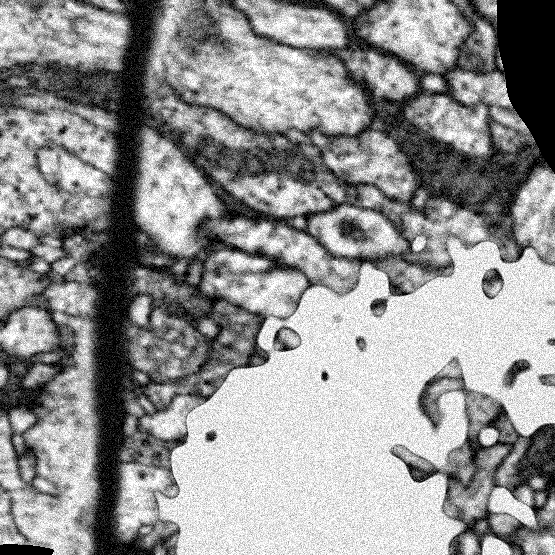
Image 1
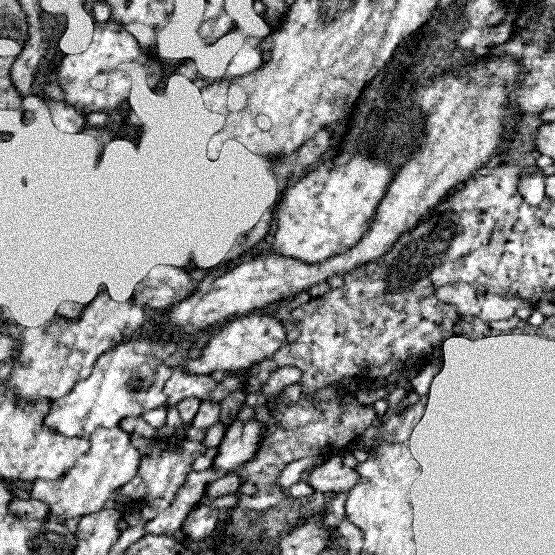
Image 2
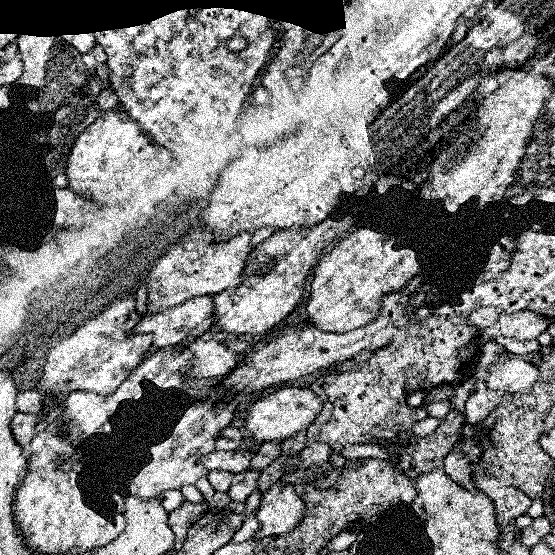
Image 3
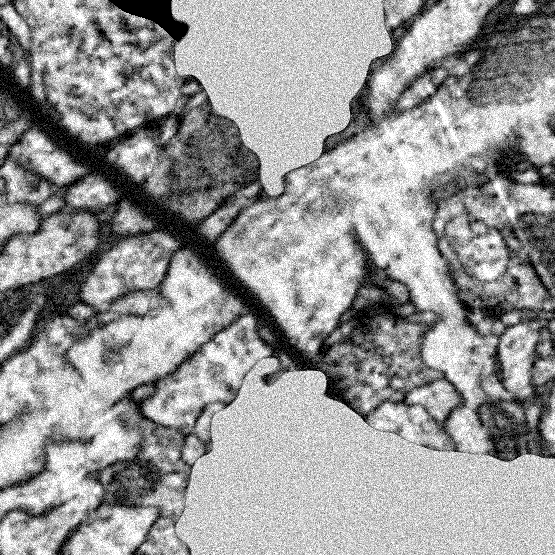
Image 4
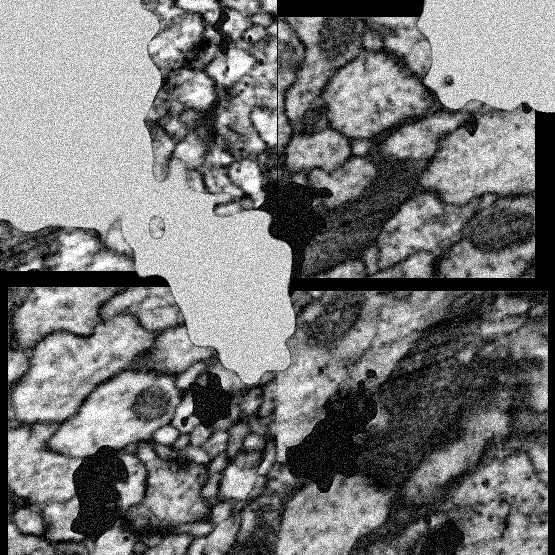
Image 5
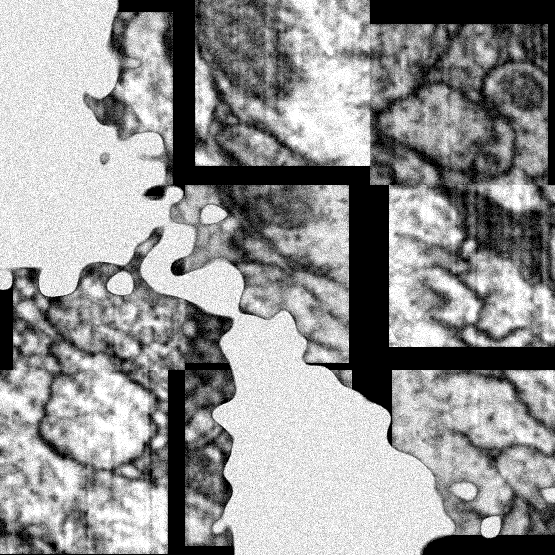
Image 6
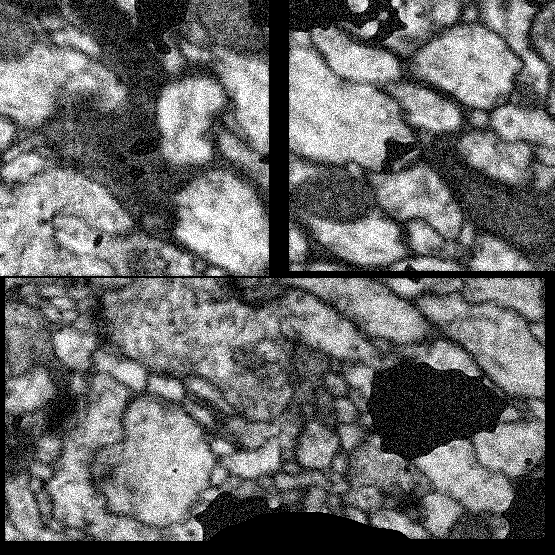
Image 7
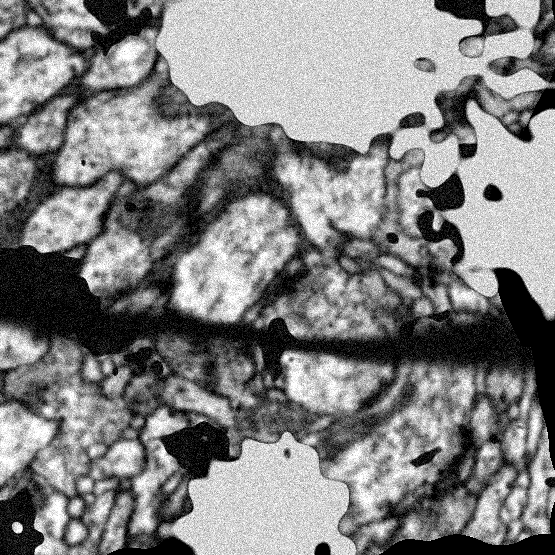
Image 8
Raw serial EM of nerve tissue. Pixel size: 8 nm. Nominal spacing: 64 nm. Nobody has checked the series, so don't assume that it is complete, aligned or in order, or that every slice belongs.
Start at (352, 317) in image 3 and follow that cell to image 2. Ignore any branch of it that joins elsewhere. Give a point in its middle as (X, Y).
(325, 213)

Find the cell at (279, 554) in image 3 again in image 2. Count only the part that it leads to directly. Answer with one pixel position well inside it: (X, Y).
(230, 484)

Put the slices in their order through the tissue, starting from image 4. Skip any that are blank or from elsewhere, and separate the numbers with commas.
4, 8, 6, 1, 7, 5, 2, 3

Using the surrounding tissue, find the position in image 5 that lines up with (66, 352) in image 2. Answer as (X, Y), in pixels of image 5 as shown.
(80, 370)

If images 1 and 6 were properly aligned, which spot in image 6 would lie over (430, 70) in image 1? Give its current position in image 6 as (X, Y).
(447, 165)

